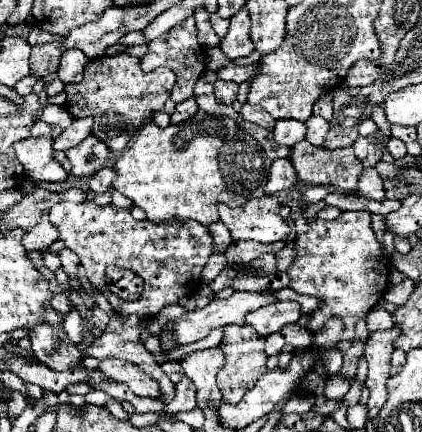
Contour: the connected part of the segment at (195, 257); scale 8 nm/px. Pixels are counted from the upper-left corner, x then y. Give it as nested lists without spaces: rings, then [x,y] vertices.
[[[92,200],[80,204],[60,202],[50,210],[50,220],[56,224],[60,240],[66,244],[66,248],[78,254],[88,282],[94,284],[98,292],[108,296],[104,282],[104,270],[108,264],[130,268],[144,278],[144,292],[138,302],[120,302],[116,296],[108,296],[110,304],[128,304],[128,308],[118,312],[120,316],[122,312],[142,312],[144,316],[156,316],[164,306],[178,304],[180,296],[188,296],[198,288],[200,272],[214,252],[208,228],[196,224],[194,220],[166,220],[152,224],[150,220],[134,220],[130,210],[96,206]]]

